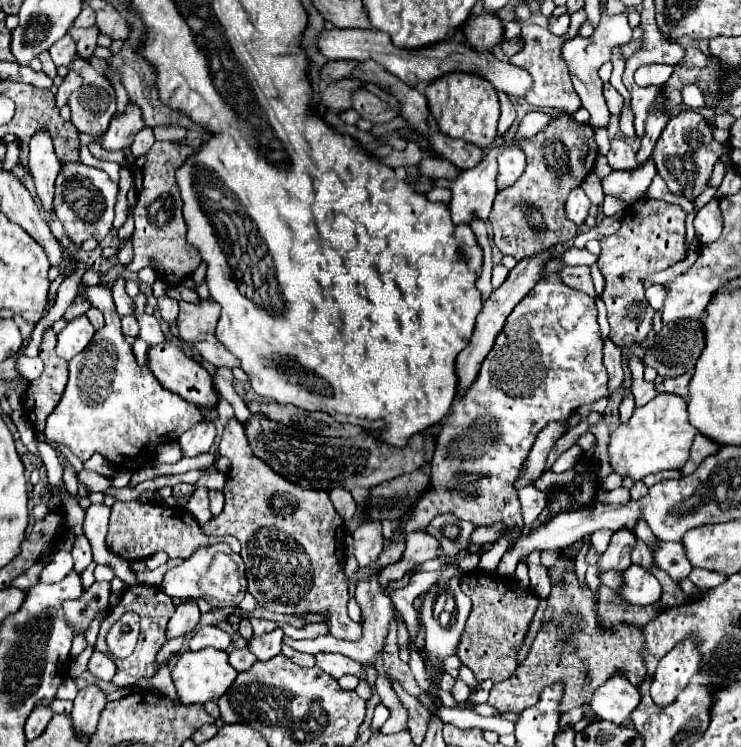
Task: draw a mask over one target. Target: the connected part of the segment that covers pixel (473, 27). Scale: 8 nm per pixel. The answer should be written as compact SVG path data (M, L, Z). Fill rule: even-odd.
M469 17L463 27L463 37L467 45L473 45L477 51L493 51L495 45L503 41L503 25L499 17Z

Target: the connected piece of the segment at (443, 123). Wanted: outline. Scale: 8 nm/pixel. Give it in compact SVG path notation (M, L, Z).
M451 73L443 79L437 79L425 89L429 111L433 113L439 131L453 139L463 139L477 147L491 147L497 139L497 121L499 121L499 99L489 85L489 81L477 75Z

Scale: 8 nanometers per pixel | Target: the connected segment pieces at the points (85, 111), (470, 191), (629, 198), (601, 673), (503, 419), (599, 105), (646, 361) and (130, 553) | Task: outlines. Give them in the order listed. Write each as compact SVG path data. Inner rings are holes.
M77 57L71 63L83 77L83 85L71 93L67 105L71 109L71 123L79 129L79 133L87 133L91 137L101 137L109 127L115 109L115 91L107 75L101 75L87 59Z
M497 147L489 149L489 157L481 161L481 165L461 171L457 179L435 179L436 187L446 187L453 191L453 199L449 203L451 219L455 225L471 223L473 219L487 221L493 199L497 195Z
M653 159L641 165L641 169L633 169L633 173L621 173L621 171L611 171L603 181L603 193L613 195L621 199L623 203L631 205L633 201L645 197L651 179L655 177L657 169L653 165Z
M567 571L563 583L551 589L545 609L545 623L539 631L527 659L515 673L497 685L493 685L489 695L489 705L499 711L521 713L537 703L543 687L553 685L565 677L565 697L561 701L561 711L567 713L573 707L583 707L585 715L593 713L589 709L589 697L597 685L605 683L613 673L623 673L633 685L641 685L645 677L643 665L643 635L639 627L619 625L615 631L599 629L597 603L589 587L579 587L575 573Z
M557 275L539 281L507 317L477 379L469 391L453 403L451 413L443 419L431 461L433 493L425 493L409 519L395 525L391 541L381 551L379 559L369 567L359 569L353 577L347 577L347 581L359 583L387 565L401 561L407 535L425 529L431 519L441 513L453 513L463 521L471 521L475 527L501 523L503 529L499 531L499 537L513 529L521 533L523 517L513 481L517 479L521 463L529 455L537 433L549 421L565 419L581 405L593 405L601 397L609 397L609 377L601 349L603 341L593 297L563 285ZM453 469L487 473L489 477L483 477L475 485L483 495L465 499L459 489L457 493L441 493Z
M601 9L601 25L599 29L583 39L583 37L575 37L575 39L569 39L565 41L563 45L563 57L569 65L569 71L571 71L571 81L573 81L573 87L581 99L581 105L591 113L591 119L589 119L589 125L593 125L595 129L599 127L607 127L609 125L609 109L605 105L605 97L603 97L603 81L599 79L597 71L603 63L609 61L611 57L611 47L613 45L627 45L631 43L631 27L627 23L627 17L625 15L609 15L609 13Z
M679 319L677 323L663 323L663 329L659 333L653 333L653 347L651 347L651 333L643 341L643 365L655 367L661 377L675 377L683 375L687 371L695 369L695 363L705 347L705 331L701 325L701 319Z
M129 501L129 503L115 503L113 509L111 509L111 519L109 519L109 531L107 531L107 547L127 559L127 561L133 561L133 559L147 559L151 557L153 553L157 551L165 551L169 555L169 559L185 559L189 557L195 547L199 545L215 545L219 541L227 543L235 553L239 553L241 545L235 537L231 535L225 535L225 537L209 537L205 535L201 529L199 529L199 523L195 521L195 517L187 511L187 509L181 509L181 507L171 507L171 509L163 509L161 505L153 503L153 505L139 505L135 501Z

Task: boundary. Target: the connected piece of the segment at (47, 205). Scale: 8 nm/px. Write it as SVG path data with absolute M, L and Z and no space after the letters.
M37 131L29 145L29 169L37 187L37 197L45 211L53 213L53 185L61 171L61 163L57 163L53 141L49 133Z

